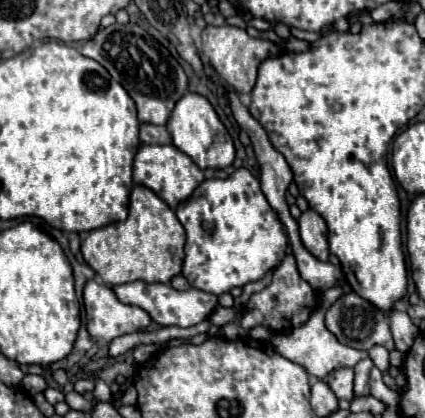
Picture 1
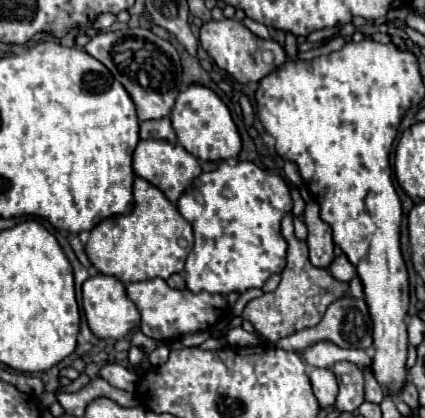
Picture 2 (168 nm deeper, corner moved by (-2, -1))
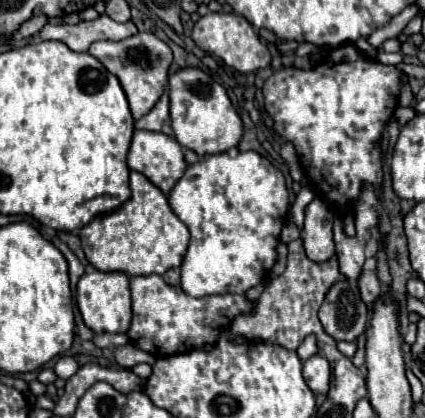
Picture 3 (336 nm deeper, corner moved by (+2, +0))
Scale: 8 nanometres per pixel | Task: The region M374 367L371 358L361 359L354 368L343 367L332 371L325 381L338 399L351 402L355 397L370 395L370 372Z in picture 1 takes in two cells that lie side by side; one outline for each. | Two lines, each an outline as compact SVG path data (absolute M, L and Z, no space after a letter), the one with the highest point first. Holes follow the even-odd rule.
M371 358L361 359L357 362L353 369L354 371L354 394L356 397L365 397L370 395L369 379L370 372L374 367L374 362Z
M351 367L338 368L332 371L325 381L338 399L351 402L356 397L354 394L354 371Z

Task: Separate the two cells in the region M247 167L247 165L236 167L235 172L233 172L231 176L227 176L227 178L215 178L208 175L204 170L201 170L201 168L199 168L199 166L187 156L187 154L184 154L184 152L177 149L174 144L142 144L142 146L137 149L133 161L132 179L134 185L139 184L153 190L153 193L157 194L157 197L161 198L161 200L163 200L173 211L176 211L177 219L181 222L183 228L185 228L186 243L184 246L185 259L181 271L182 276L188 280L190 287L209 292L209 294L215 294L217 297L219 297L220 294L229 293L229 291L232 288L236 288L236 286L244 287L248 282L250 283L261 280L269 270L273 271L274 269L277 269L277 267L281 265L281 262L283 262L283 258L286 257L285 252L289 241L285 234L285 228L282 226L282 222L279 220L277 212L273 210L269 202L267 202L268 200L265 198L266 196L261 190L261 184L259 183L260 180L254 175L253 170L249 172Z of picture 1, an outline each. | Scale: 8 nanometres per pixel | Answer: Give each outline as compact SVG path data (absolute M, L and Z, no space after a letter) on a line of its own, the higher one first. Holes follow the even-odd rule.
M142 144L135 153L132 179L134 185L139 184L153 190L173 211L178 204L193 194L197 186L206 180L207 172L201 170L187 154L177 149L174 144L150 145Z
M236 167L231 176L223 179L208 175L206 180L193 190L193 194L180 202L176 208L177 219L186 233L185 259L181 274L188 280L190 287L215 294L217 297L229 293L236 286L244 287L248 282L261 280L269 270L277 269L286 257L289 241L285 228L277 212L267 202L260 180L253 170L249 172L247 167Z

